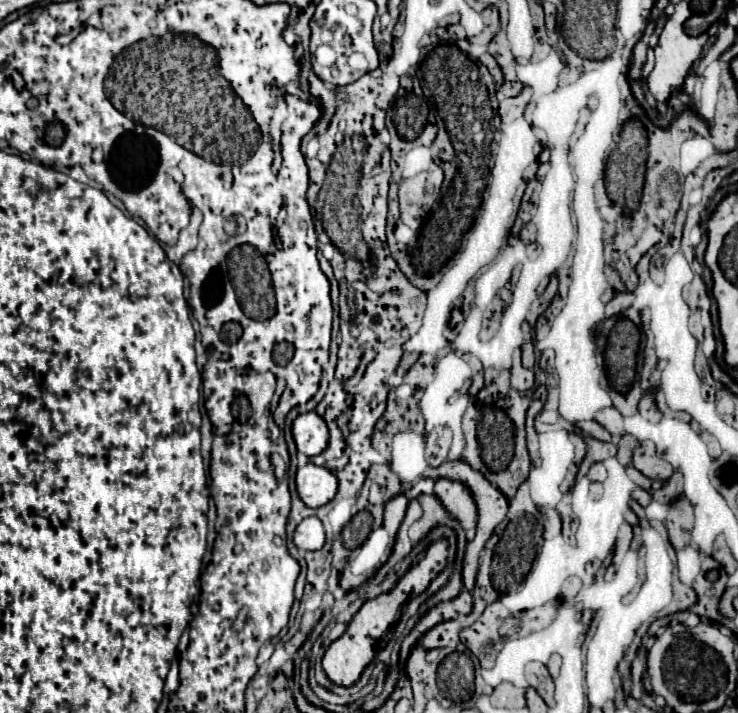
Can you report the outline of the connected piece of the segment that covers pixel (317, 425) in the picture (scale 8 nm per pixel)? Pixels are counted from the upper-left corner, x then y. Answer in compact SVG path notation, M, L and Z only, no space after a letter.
M316 412L300 414L292 424L292 438L296 448L304 456L320 454L328 444L328 428L326 422Z

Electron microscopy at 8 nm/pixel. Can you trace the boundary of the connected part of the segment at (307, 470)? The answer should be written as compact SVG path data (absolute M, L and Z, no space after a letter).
M312 462L298 468L296 472L298 496L308 508L320 508L328 504L336 494L336 486L338 486L336 476L330 470L316 466Z

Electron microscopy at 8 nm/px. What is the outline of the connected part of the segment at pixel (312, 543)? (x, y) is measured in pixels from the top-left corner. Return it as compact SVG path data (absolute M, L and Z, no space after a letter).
M316 516L302 520L294 532L294 544L298 550L322 550L324 546L324 528Z

